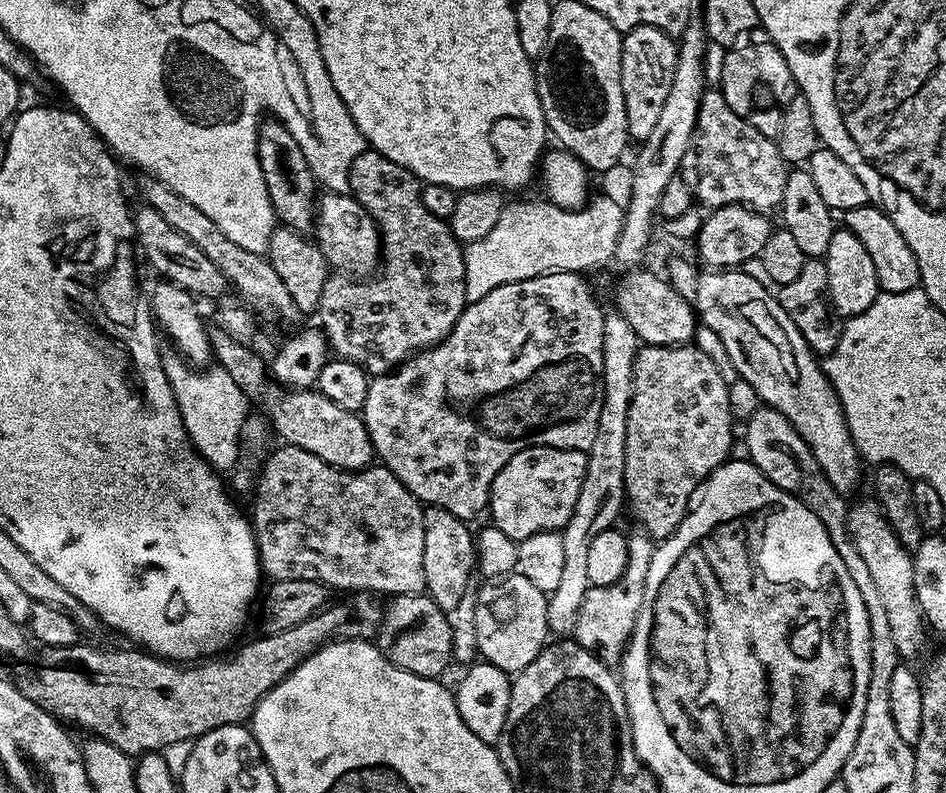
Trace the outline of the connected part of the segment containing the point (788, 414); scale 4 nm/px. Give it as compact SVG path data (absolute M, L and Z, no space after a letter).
M686 260L670 261L668 272L666 271L668 283L692 305L699 323L714 330L714 334L722 338L722 346L726 346L726 354L730 354L730 362L736 367L737 377L751 384L767 407L778 410L788 419L790 426L798 430L806 446L810 446L830 486L834 486L842 494L848 494L860 480L862 457L856 451L856 444L844 417L844 407L840 404L834 386L828 380L816 353L806 346L806 338L798 334L798 326L790 322L790 314L782 310L779 299L773 293L772 296L768 293L769 285L758 282L747 270L701 270L693 264Z

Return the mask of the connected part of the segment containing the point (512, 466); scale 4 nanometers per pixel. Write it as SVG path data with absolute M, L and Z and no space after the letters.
M532 447L519 451L498 470L498 474L492 483L492 495L490 497L491 523L502 530L514 541L522 541L540 531L557 531L563 529L574 505L578 500L578 492L582 486L582 478L585 477L587 455L580 451L568 451L565 448Z

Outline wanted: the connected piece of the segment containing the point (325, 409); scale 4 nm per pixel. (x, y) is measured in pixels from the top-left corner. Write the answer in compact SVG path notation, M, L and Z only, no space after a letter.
M224 327L215 328L208 333L215 363L224 368L226 374L234 378L234 382L238 382L238 386L249 401L256 403L257 400L268 407L267 419L270 421L271 431L275 435L277 432L284 444L293 444L302 450L310 450L310 454L318 454L322 462L335 468L344 468L348 472L356 472L373 463L374 453L370 434L357 413L342 410L338 402L330 402L330 398L315 390L285 390L273 381L269 365L254 349L247 348L250 347L247 343L233 340Z

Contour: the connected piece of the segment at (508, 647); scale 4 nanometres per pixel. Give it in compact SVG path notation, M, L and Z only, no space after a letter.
M519 574L481 583L477 594L475 633L483 663L498 666L498 670L509 674L526 670L550 640L548 596Z

